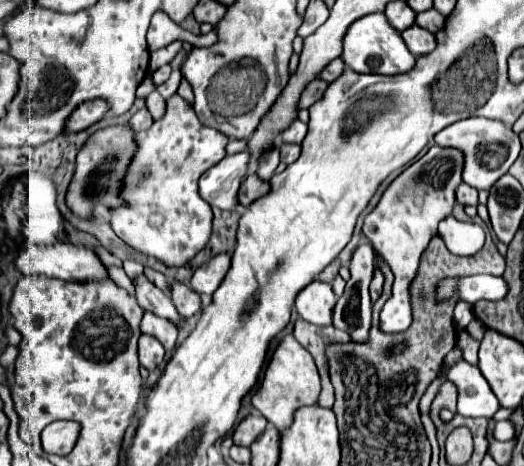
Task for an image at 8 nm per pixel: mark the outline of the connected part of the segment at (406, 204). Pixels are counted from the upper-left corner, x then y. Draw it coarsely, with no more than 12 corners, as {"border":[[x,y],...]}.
{"border":[[431,146],[387,186],[363,234],[395,274],[381,330],[411,322],[407,288],[463,182]]}

